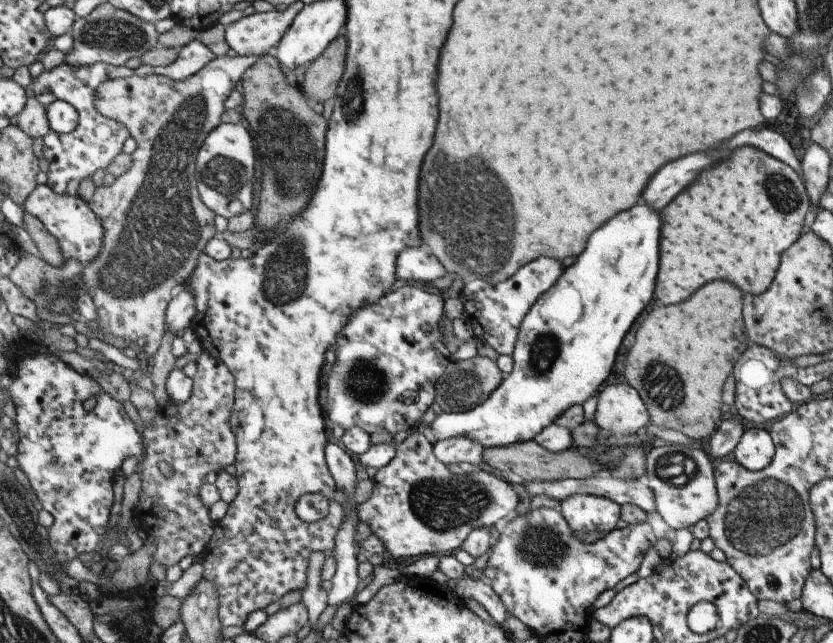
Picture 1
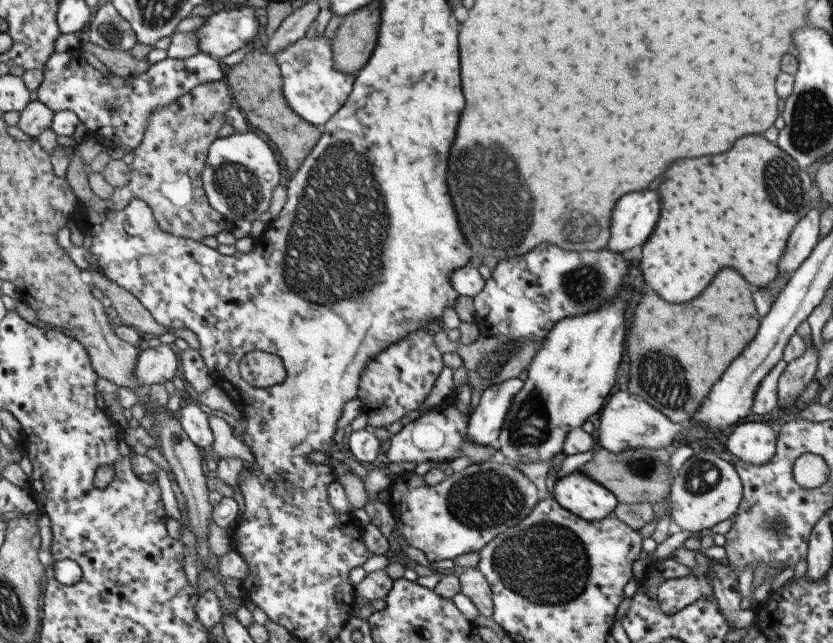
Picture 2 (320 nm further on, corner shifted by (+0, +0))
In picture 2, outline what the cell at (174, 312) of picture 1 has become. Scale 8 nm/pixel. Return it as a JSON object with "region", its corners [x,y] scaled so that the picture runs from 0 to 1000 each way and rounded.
{"region":[[[192,535],[186,541],[170,544],[163,572],[163,589],[172,602],[196,597],[215,580],[212,574],[210,547],[200,537]]]}

